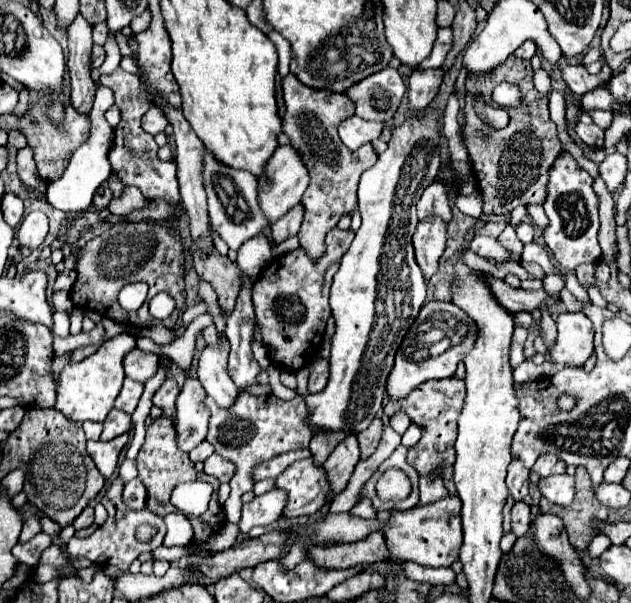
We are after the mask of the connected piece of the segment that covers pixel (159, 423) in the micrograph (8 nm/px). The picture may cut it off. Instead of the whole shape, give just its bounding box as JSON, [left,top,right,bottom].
[137,416,201,516]

